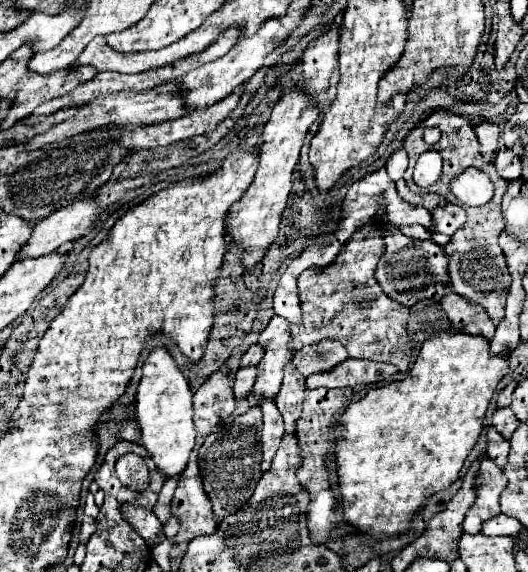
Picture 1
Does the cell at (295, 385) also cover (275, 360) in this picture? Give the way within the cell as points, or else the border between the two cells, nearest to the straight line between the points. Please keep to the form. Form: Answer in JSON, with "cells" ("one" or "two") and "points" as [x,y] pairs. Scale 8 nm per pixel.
{"cells":"two","points":[[274,399],[278,395],[284,377],[285,365],[287,365],[287,363],[290,360],[292,360]]}

